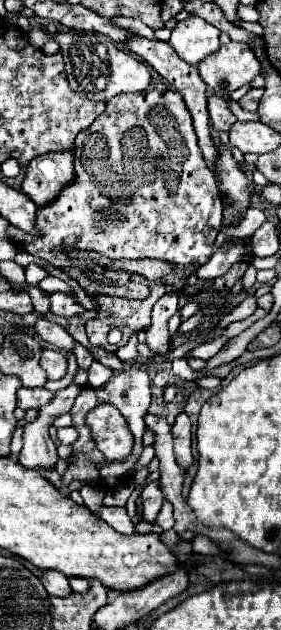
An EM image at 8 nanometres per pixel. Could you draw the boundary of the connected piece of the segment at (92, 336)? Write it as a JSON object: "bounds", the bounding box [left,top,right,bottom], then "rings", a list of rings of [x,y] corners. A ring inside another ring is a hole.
{"bounds":[86,284,166,352],"rings":[[[150,284],[150,296],[146,300],[126,300],[126,298],[110,298],[110,296],[98,296],[98,318],[88,320],[86,334],[88,340],[94,346],[102,346],[110,352],[116,352],[118,348],[126,346],[126,340],[140,332],[142,328],[150,326],[150,312],[154,302],[166,294],[164,284]],[[110,328],[120,328],[122,342],[116,346],[110,346],[106,336]]]}

